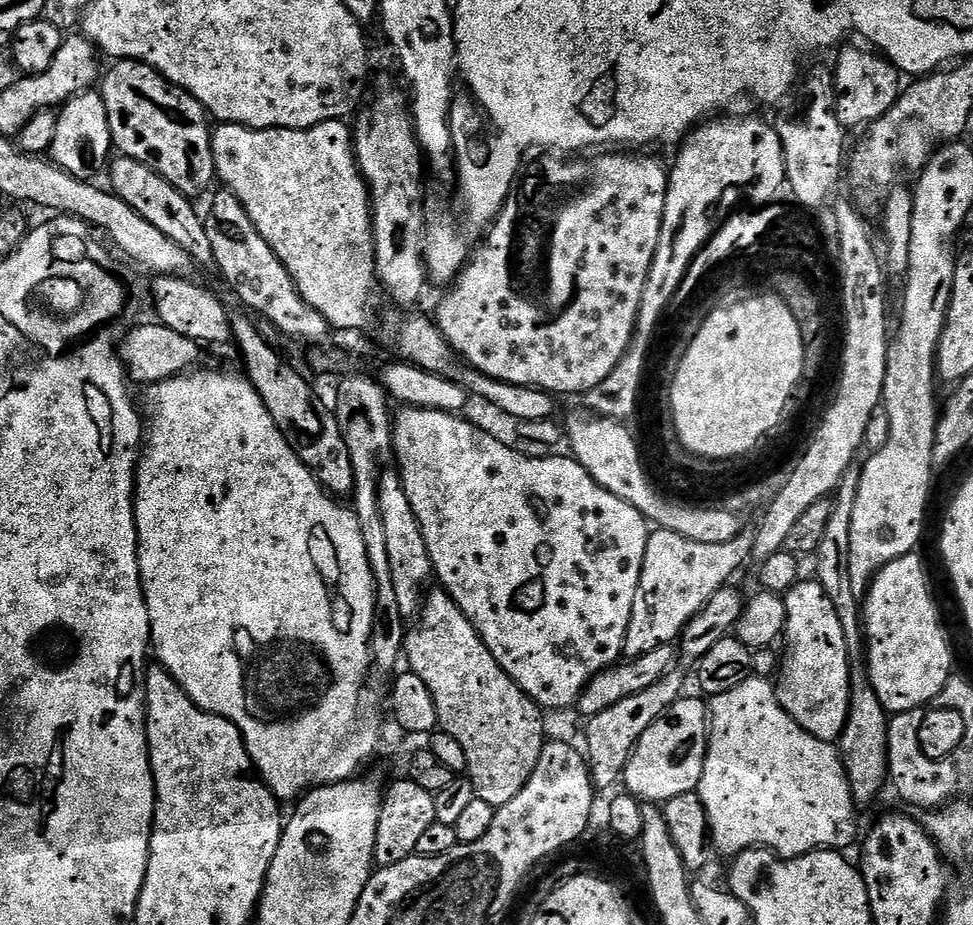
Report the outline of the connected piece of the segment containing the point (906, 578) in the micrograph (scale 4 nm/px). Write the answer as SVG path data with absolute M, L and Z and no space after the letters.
M920 554L894 558L872 579L862 600L866 663L885 712L909 712L934 699L953 675L952 648L932 597L932 584Z

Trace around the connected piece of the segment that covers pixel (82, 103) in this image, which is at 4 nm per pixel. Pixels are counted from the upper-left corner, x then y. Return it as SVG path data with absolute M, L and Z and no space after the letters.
M99 91L79 92L63 104L58 112L58 130L54 130L54 142L50 149L52 163L63 168L74 178L91 181L105 171L114 145L110 134L110 118L106 118L106 102Z

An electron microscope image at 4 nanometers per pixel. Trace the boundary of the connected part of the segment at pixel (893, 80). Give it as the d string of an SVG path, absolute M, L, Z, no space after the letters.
M856 44L839 49L840 57L836 60L836 68L834 67L837 116L848 130L859 124L870 126L874 121L883 118L896 105L902 91L902 74L897 68L871 47Z

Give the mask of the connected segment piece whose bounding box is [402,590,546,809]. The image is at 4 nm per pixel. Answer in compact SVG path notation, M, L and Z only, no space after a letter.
M437 590L423 597L418 613L420 628L409 627L404 638L403 659L408 659L407 667L426 684L437 710L437 722L446 735L454 738L466 756L468 763L466 775L471 780L476 799L490 802L494 809L506 806L514 794L526 786L534 766L538 766L538 754L542 754L546 739L543 734L543 718L540 705L528 697L498 666L494 654L482 642L476 628L462 614L462 610L453 602L451 595Z

